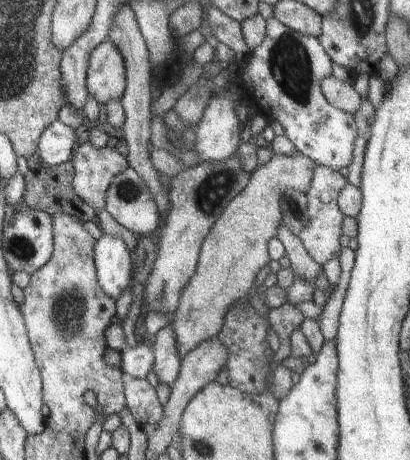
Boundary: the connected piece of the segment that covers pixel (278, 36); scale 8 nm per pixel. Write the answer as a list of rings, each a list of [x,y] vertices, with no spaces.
[[[274,17],[265,22],[267,36],[264,43],[250,49],[242,64],[236,63],[235,86],[246,91],[266,117],[280,122],[298,152],[320,166],[344,172],[353,162],[355,139],[360,131],[355,117],[333,106],[321,92],[321,81],[332,76],[331,57],[317,37],[290,29]]]

